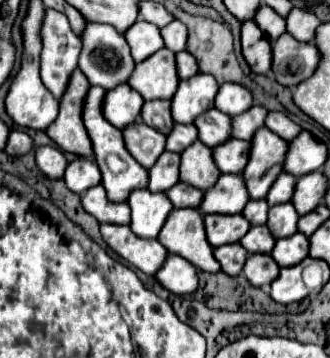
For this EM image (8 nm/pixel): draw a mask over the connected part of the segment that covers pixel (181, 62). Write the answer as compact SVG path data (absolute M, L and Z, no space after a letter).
M179 51L177 53L177 73L179 79L191 79L193 75L197 75L197 61L193 59L193 55L189 55L189 51Z

